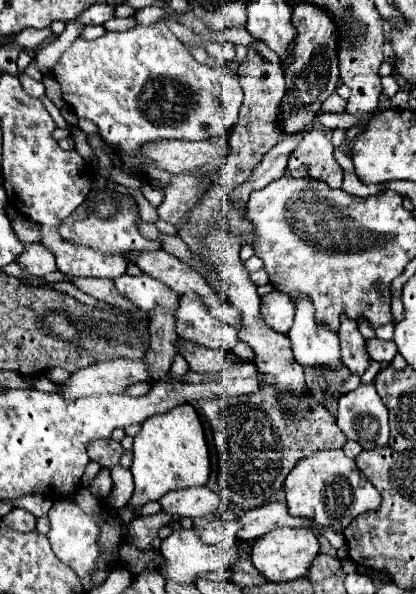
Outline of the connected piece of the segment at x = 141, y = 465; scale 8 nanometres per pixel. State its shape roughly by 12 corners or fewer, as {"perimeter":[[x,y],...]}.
{"perimeter":[[190,404],[148,418],[134,438],[134,494],[98,510],[76,504],[114,552],[134,512],[164,494],[208,482],[208,446]]}

